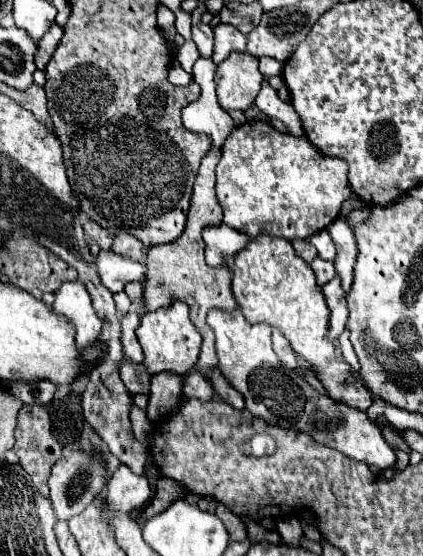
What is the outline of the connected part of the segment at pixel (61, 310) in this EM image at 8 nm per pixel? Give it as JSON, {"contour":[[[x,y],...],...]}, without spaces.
{"contour":[[[79,280],[63,282],[55,294],[53,310],[71,320],[77,330],[77,346],[81,350],[97,340],[103,324],[91,304],[87,288]]]}

